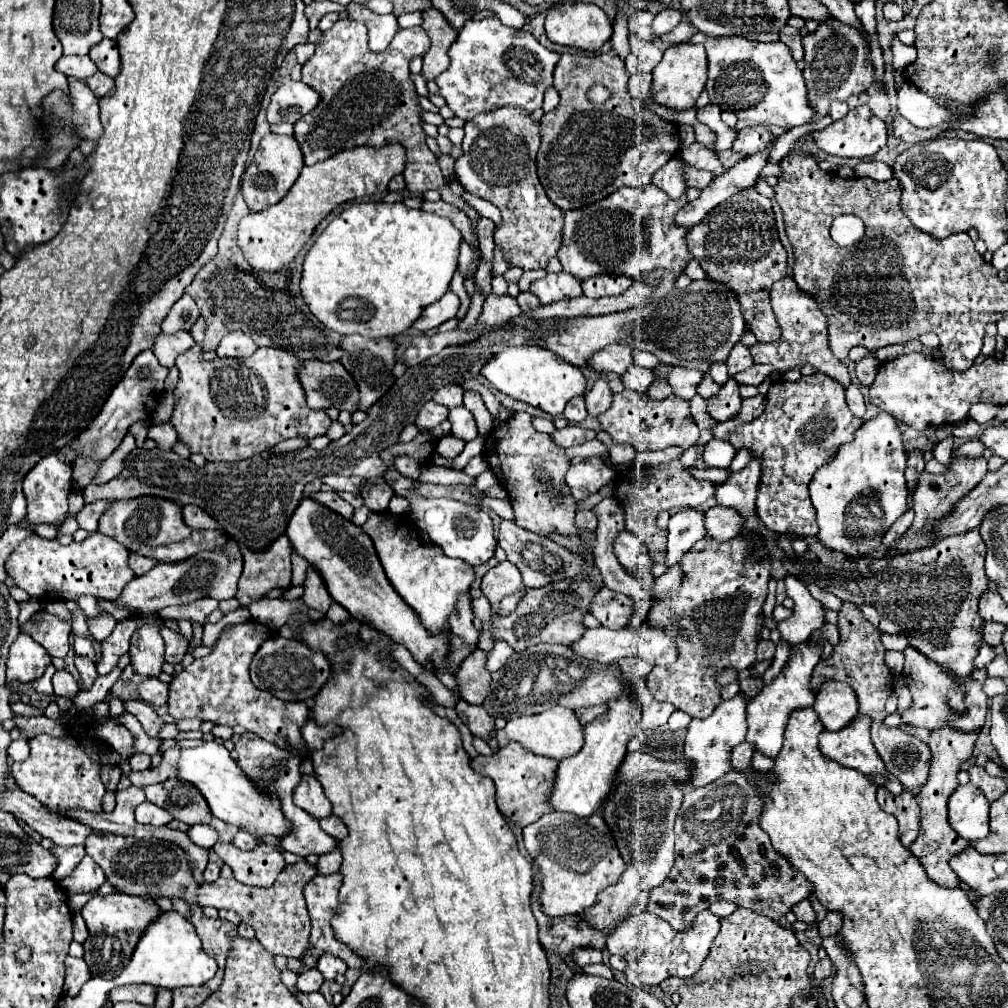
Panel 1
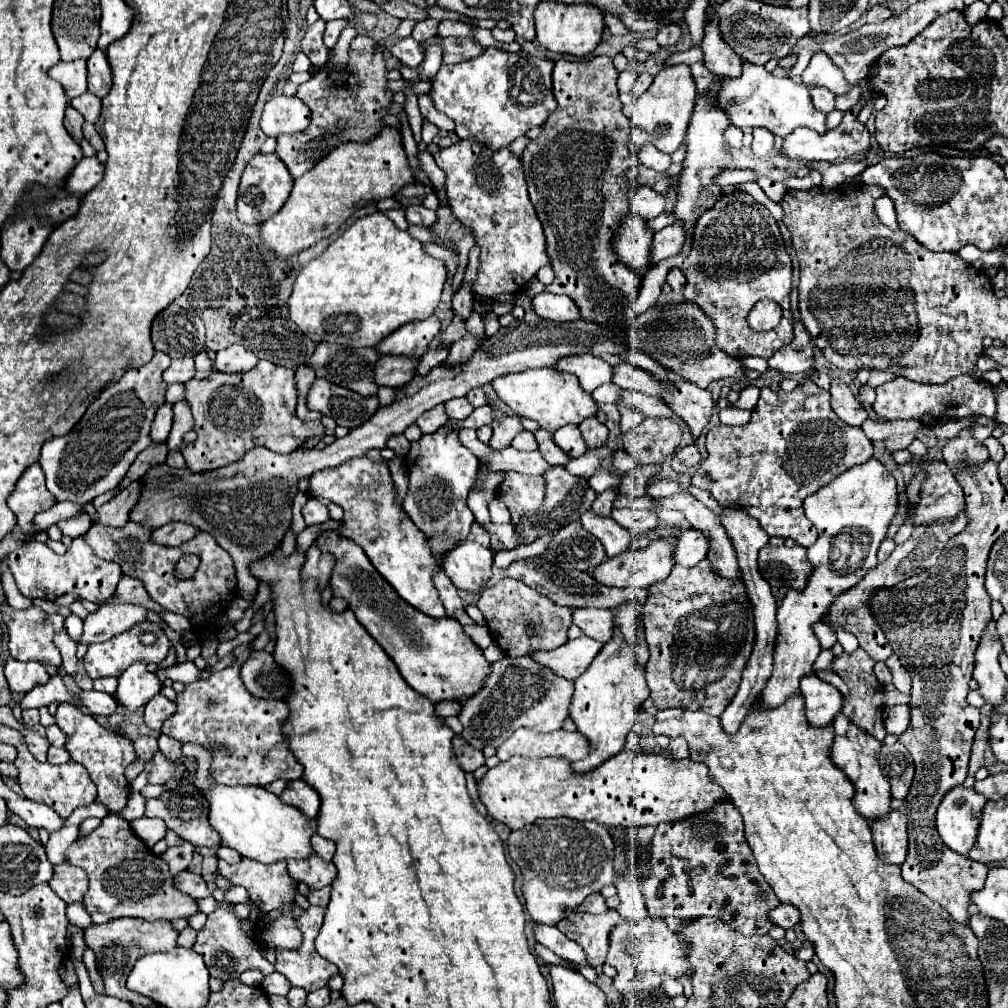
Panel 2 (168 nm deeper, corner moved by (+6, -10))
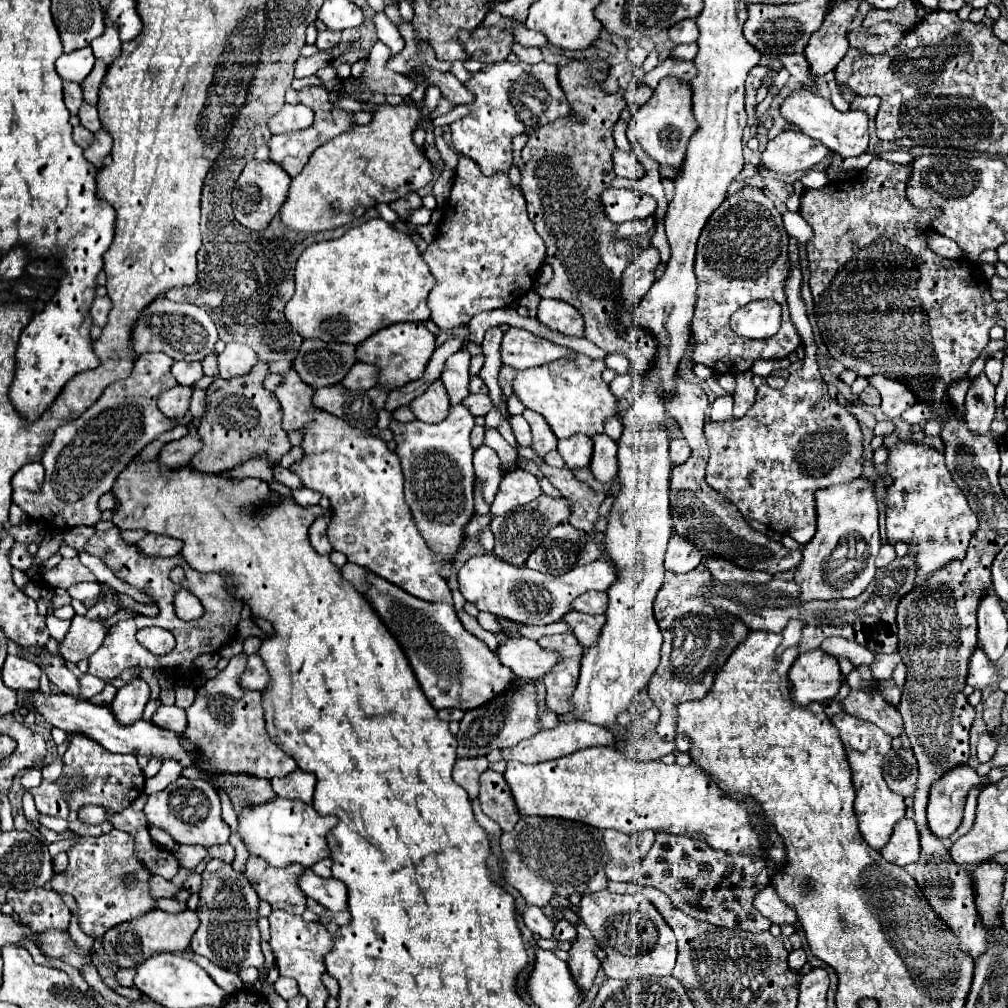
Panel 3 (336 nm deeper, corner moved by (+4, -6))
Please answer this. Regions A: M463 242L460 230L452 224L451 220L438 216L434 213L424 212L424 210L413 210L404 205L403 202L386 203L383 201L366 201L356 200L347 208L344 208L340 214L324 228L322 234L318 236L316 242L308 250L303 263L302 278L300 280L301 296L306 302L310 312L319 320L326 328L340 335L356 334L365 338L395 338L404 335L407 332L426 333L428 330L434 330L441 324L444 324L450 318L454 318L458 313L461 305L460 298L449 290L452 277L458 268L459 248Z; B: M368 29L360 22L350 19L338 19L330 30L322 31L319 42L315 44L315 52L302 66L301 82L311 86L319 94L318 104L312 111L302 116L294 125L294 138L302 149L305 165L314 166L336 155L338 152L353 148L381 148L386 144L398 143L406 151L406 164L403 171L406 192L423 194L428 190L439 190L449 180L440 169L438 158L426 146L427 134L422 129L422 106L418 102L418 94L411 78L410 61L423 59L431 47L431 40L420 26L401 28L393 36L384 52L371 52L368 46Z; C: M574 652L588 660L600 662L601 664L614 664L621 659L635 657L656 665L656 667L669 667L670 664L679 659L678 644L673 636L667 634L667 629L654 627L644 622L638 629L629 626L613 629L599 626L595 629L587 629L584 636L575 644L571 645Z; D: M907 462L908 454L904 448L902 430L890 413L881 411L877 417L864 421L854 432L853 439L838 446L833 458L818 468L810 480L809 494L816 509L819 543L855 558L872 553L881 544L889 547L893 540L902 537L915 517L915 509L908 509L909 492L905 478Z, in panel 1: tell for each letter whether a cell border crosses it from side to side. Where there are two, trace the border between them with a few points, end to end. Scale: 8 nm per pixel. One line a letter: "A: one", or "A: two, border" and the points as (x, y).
A: two, border (448, 288), (440, 299), (430, 303), (417, 316), (410, 327), (411, 329)
B: one
C: one
D: two, border (909, 509), (883, 534), (882, 543)

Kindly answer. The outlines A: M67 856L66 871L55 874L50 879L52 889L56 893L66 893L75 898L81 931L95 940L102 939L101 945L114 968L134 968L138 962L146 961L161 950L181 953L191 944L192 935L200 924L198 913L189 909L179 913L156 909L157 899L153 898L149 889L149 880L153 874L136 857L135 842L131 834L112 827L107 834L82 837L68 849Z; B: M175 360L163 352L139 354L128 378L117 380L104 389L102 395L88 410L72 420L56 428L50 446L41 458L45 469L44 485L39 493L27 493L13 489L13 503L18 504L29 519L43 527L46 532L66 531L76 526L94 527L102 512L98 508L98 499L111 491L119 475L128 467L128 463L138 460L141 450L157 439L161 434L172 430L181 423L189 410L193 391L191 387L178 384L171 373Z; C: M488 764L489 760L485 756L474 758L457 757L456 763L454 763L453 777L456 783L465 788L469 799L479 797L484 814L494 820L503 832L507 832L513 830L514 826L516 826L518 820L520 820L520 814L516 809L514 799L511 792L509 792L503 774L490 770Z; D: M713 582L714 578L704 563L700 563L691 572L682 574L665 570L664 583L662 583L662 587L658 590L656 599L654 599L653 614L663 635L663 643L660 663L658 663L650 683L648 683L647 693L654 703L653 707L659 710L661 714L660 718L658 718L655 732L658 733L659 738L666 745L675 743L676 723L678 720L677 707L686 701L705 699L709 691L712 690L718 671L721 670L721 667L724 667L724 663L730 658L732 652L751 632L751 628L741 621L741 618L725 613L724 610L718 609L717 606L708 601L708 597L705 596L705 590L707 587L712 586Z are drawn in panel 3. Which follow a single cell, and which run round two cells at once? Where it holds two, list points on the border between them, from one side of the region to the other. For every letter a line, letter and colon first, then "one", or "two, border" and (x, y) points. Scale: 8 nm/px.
A: two, border (155, 909), (153, 908), (147, 913), (114, 925), (100, 937)
B: two, border (177, 384), (167, 389), (156, 400), (159, 410), (166, 417), (177, 422)
C: two, border (488, 768), (478, 777), (479, 796)
D: one

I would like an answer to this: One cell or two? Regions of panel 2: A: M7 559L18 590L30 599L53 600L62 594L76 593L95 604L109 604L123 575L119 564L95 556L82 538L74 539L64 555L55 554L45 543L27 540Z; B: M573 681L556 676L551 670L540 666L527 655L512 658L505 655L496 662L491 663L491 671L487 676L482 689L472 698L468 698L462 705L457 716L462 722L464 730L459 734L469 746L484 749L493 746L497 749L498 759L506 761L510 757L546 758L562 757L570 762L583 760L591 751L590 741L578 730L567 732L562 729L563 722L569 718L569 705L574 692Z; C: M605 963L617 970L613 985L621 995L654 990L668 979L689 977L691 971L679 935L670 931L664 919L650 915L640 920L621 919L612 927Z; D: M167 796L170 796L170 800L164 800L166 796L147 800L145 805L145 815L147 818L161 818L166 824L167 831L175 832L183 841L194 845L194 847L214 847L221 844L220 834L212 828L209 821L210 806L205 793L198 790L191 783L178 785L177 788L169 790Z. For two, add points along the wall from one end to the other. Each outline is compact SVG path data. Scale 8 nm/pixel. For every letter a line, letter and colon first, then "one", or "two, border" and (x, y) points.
A: one
B: two, border (561, 729), (553, 729), (549, 732), (535, 732), (528, 728), (518, 728), (497, 749)
C: one
D: one

